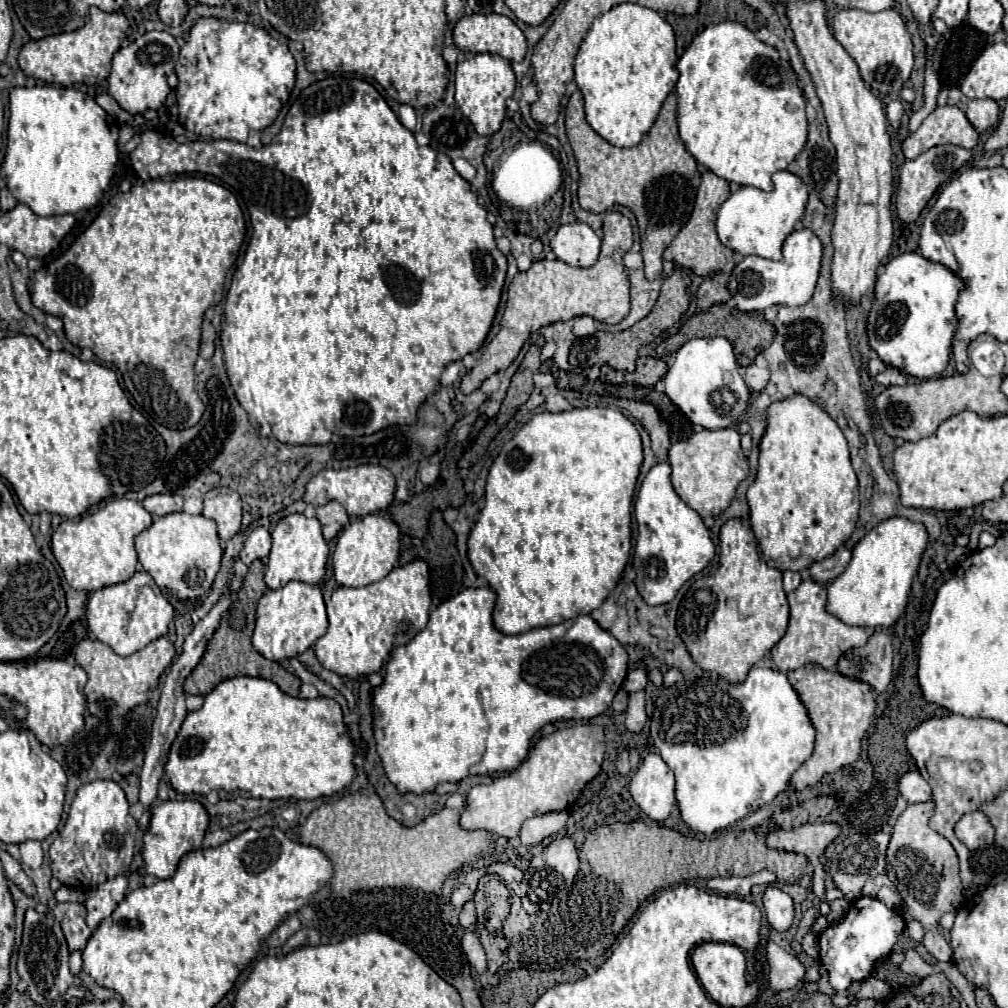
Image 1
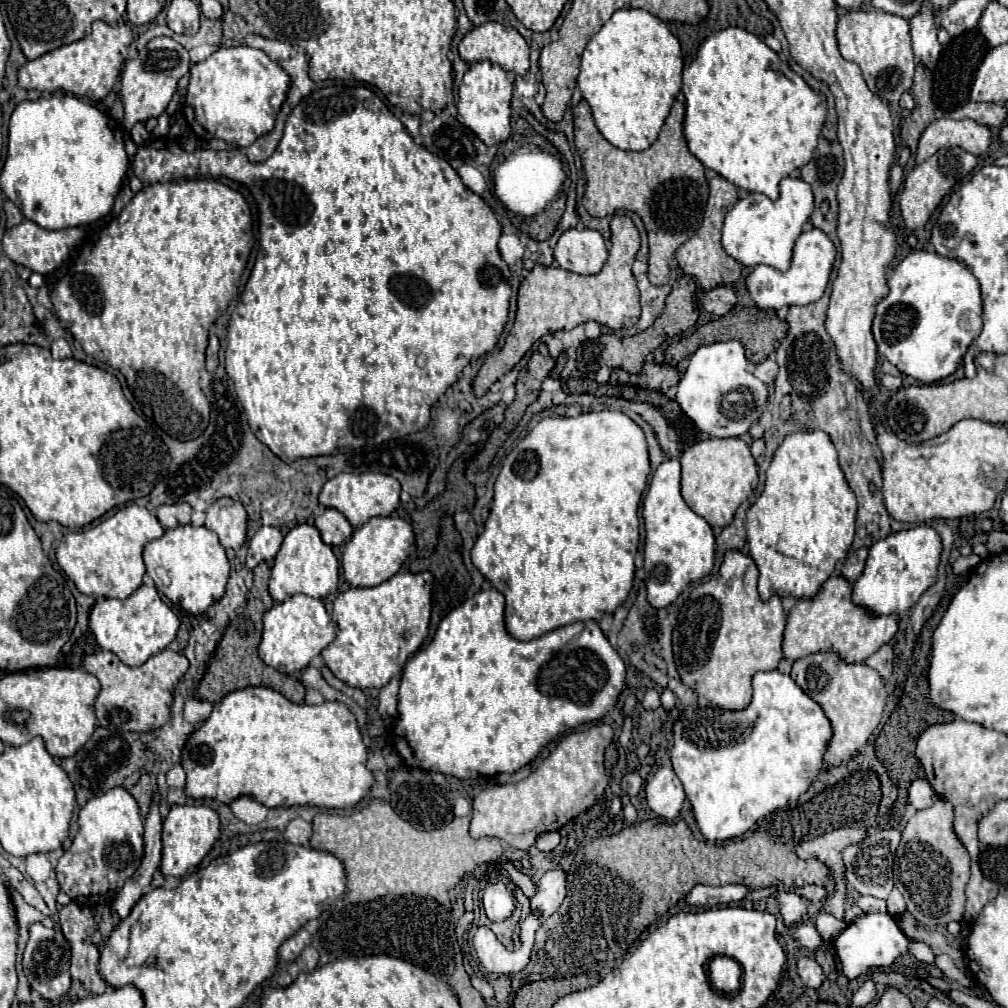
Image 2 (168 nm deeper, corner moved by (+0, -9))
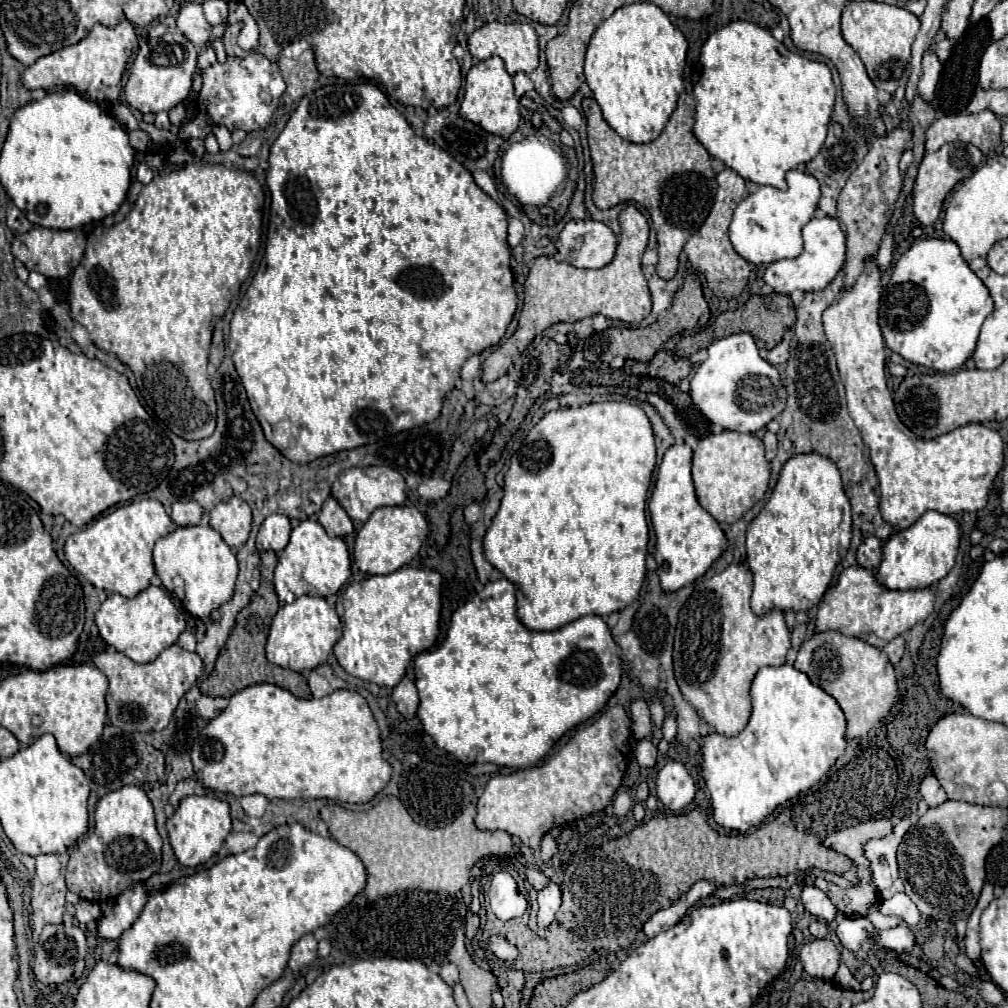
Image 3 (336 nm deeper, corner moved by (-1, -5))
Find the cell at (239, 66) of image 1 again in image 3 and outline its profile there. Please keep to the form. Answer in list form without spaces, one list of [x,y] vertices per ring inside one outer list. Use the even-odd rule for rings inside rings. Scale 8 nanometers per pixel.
[[[251,53],[247,59],[227,59],[223,65],[215,63],[203,71],[203,89],[199,93],[199,107],[213,117],[213,123],[225,123],[231,131],[257,131],[267,127],[271,115],[285,91],[285,81],[277,65],[267,61],[261,53]]]

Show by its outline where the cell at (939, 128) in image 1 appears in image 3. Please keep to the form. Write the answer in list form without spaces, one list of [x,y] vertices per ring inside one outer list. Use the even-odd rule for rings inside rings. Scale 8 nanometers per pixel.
[[[981,111],[977,115],[941,115],[927,129],[925,147],[927,151],[937,151],[953,141],[973,143],[987,155],[991,149],[1001,145],[1001,123],[991,111]]]

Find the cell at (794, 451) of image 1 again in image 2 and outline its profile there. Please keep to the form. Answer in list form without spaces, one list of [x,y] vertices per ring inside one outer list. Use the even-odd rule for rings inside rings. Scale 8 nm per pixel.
[[[796,431],[786,435],[766,471],[766,483],[760,497],[746,513],[750,557],[756,561],[760,571],[760,597],[770,599],[774,593],[780,597],[794,595],[796,599],[814,597],[820,585],[834,573],[836,563],[844,561],[848,555],[848,549],[854,541],[856,505],[856,495],[850,491],[850,485],[846,483],[846,477],[838,465],[838,453],[830,441],[830,435],[824,431]]]

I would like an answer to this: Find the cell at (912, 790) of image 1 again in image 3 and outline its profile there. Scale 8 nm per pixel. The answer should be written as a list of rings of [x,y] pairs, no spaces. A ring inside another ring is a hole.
[[[927,775],[919,787],[919,795],[927,801],[929,807],[935,807],[935,805],[941,805],[947,801],[947,793],[943,791],[941,783],[935,779],[935,775]]]

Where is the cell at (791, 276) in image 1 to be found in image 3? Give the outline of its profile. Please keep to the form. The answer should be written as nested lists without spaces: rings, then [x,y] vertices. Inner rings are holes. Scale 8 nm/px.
[[[821,217],[811,219],[803,227],[803,253],[795,259],[781,259],[767,267],[763,279],[767,285],[771,285],[777,293],[791,295],[795,289],[801,291],[821,291],[825,289],[833,277],[839,273],[839,269],[845,263],[845,249],[847,249],[847,233],[841,229],[839,219],[835,217]]]

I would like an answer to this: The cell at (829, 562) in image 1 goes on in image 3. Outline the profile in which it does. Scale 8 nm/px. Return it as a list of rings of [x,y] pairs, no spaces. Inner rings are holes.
[[[867,537],[859,551],[857,551],[857,563],[865,569],[877,569],[881,563],[881,539],[879,537]]]

